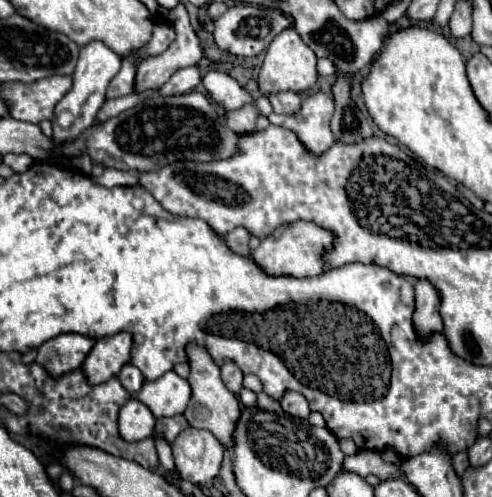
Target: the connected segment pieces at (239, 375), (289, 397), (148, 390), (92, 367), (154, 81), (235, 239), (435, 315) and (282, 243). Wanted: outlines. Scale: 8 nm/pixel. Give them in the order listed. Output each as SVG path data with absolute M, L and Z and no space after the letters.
M225 363L221 367L221 379L233 395L239 395L239 391L243 389L243 371L239 371L239 367L235 367L235 363Z
M287 391L281 399L279 399L279 403L281 403L281 407L283 407L283 411L285 413L289 413L291 417L301 417L301 419L305 419L305 417L309 417L309 405L307 405L307 399L301 395L301 393L297 393L297 391Z
M167 371L155 381L143 383L137 399L145 403L155 417L181 415L189 403L191 387L187 379L179 377L175 371Z
M117 333L113 337L97 339L87 359L83 361L83 375L91 385L101 385L107 379L115 377L125 363L129 363L131 335Z
M179 3L175 9L169 11L169 23L173 25L177 37L167 51L141 61L135 75L135 89L133 89L135 93L159 89L177 69L197 65L199 59L203 57L199 37L195 35L189 23L189 15L183 3Z
M237 227L237 229L233 229L233 231L227 233L223 239L225 239L225 243L227 243L235 253L247 255L247 253L251 251L251 249L249 249L251 233L249 233L245 227Z
M419 279L415 285L415 331L419 331L419 337L427 339L427 335L443 329L443 319L439 313L441 295L433 287L431 281Z
M293 221L291 225L279 225L267 235L257 249L251 251L255 263L259 263L271 275L293 275L293 277L315 277L325 269L325 253L335 247L335 233L323 229L311 221Z

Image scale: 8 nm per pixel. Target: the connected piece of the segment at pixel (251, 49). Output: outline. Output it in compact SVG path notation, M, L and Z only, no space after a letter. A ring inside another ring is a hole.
M239 3L229 7L217 21L215 21L215 29L213 29L213 39L215 45L235 57L245 57L251 59L255 55L259 55L261 51L265 51L269 47L269 43L283 31L291 27L291 19L287 19L287 15L283 15L281 11L271 11L259 5L249 5L249 3Z

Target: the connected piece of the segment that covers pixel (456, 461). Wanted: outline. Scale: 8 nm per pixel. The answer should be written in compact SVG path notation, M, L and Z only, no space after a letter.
M461 451L453 457L453 471L457 473L457 477L461 477L465 473L465 469L469 467L469 459L467 459L467 453Z

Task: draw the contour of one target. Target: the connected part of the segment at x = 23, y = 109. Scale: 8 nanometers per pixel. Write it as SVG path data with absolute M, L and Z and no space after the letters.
M53 75L35 83L1 83L3 99L11 99L11 117L39 123L53 117L53 107L69 91L71 77Z

